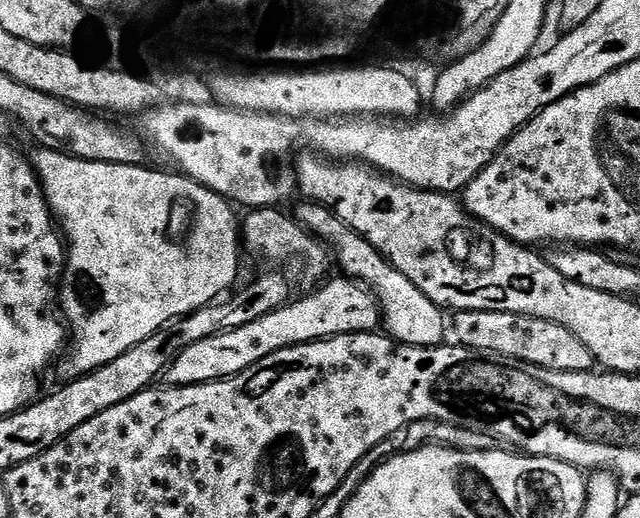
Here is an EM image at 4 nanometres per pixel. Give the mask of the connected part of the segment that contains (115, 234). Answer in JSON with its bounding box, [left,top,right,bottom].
[30,149,242,380]

